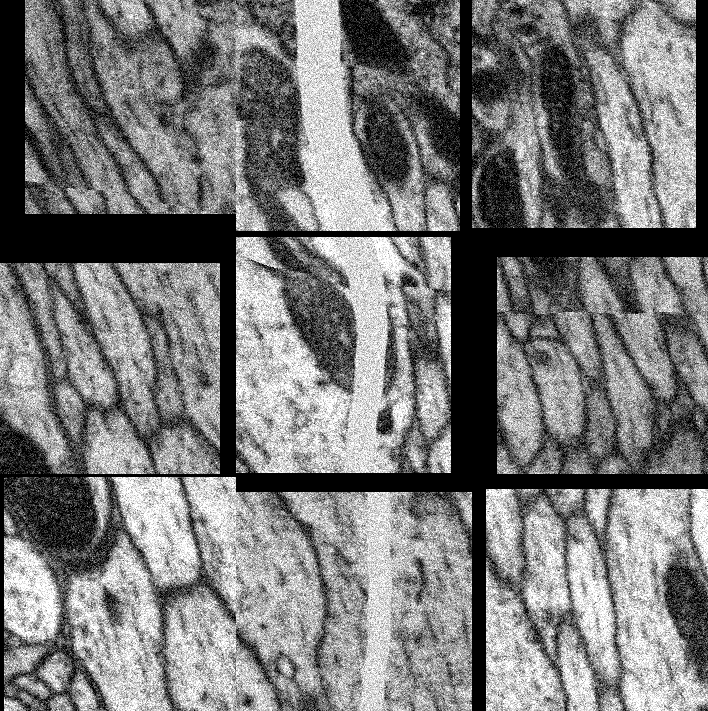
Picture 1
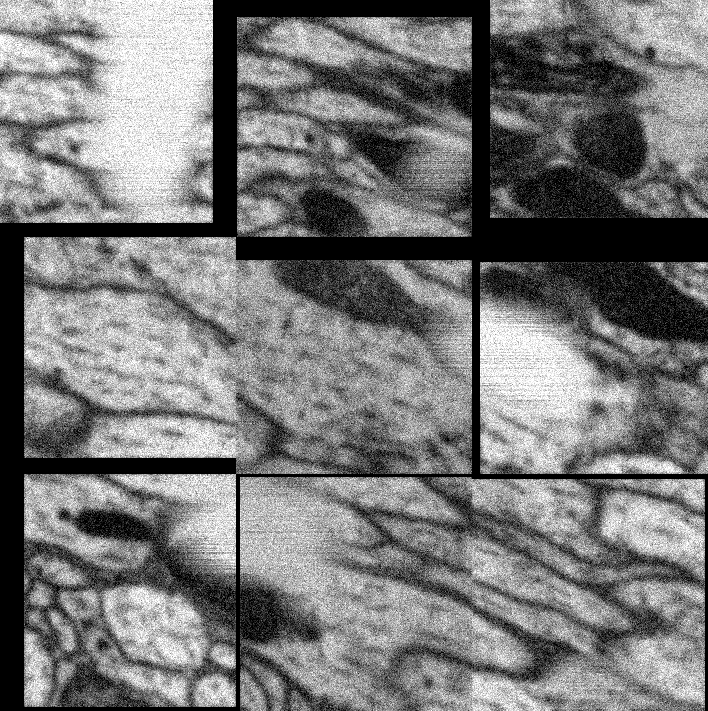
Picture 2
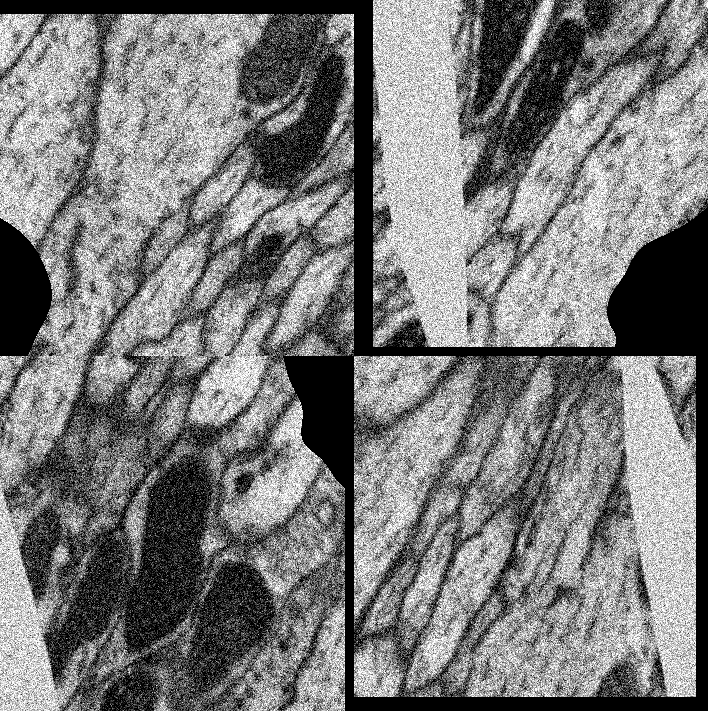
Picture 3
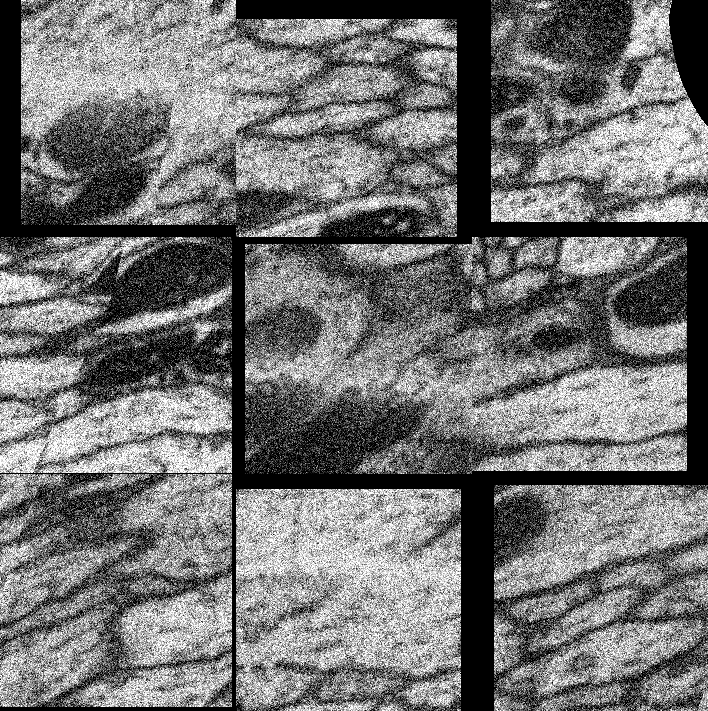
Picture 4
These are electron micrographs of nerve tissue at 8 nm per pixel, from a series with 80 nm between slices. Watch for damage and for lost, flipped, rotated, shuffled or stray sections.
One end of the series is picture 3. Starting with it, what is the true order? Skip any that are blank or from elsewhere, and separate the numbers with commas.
3, 4, 2, 1

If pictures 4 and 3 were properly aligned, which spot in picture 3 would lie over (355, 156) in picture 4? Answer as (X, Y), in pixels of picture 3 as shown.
(307, 336)

